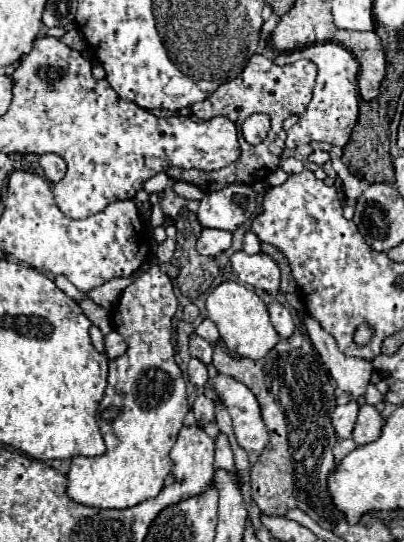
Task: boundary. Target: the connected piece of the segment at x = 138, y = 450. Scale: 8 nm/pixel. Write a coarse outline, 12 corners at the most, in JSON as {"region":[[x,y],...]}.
{"region":[[157,263],[111,309],[99,457],[67,495],[127,509],[157,497],[189,411],[173,283]]}

